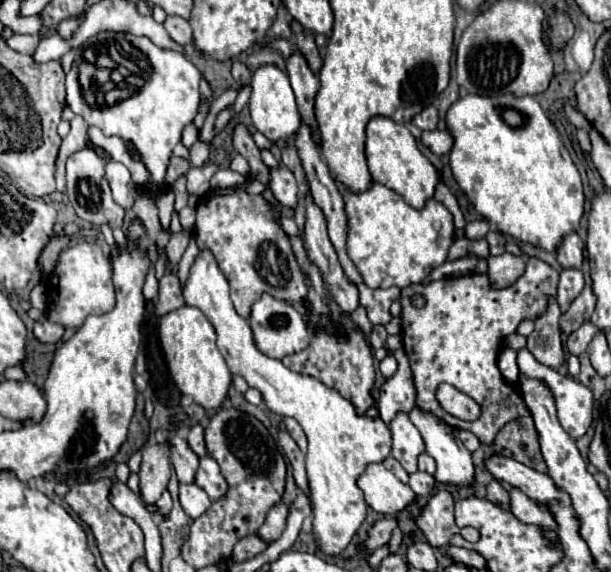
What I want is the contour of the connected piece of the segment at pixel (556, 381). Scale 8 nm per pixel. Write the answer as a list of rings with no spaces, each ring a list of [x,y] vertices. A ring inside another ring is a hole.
[[[520,349],[520,351],[518,351],[518,367],[520,367],[520,373],[522,373],[524,377],[536,377],[536,379],[544,379],[544,381],[546,381],[546,385],[550,387],[550,391],[552,391],[552,395],[554,395],[554,403],[556,403],[556,409],[558,409],[558,419],[560,419],[562,429],[564,429],[572,439],[580,439],[592,424],[594,397],[592,397],[590,389],[586,389],[586,385],[582,385],[580,381],[574,381],[574,379],[568,377],[568,375],[560,375],[558,371],[542,365],[542,363],[538,363],[528,349]]]

